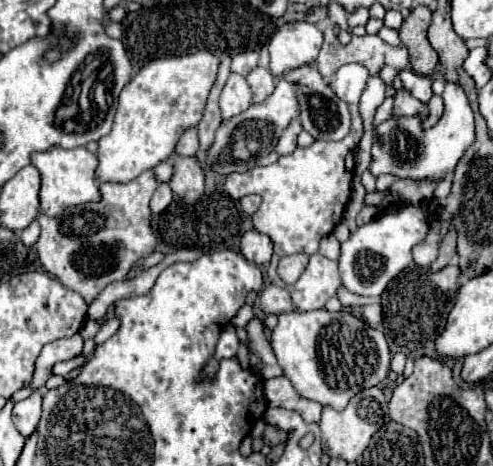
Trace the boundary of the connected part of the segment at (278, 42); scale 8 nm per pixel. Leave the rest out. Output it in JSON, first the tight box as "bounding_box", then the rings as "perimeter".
{"bounding_box":[267,22,323,78],"perimeter":[[[293,22],[281,26],[267,44],[271,74],[281,78],[289,70],[311,64],[317,58],[321,44],[323,32],[315,24]]]}

